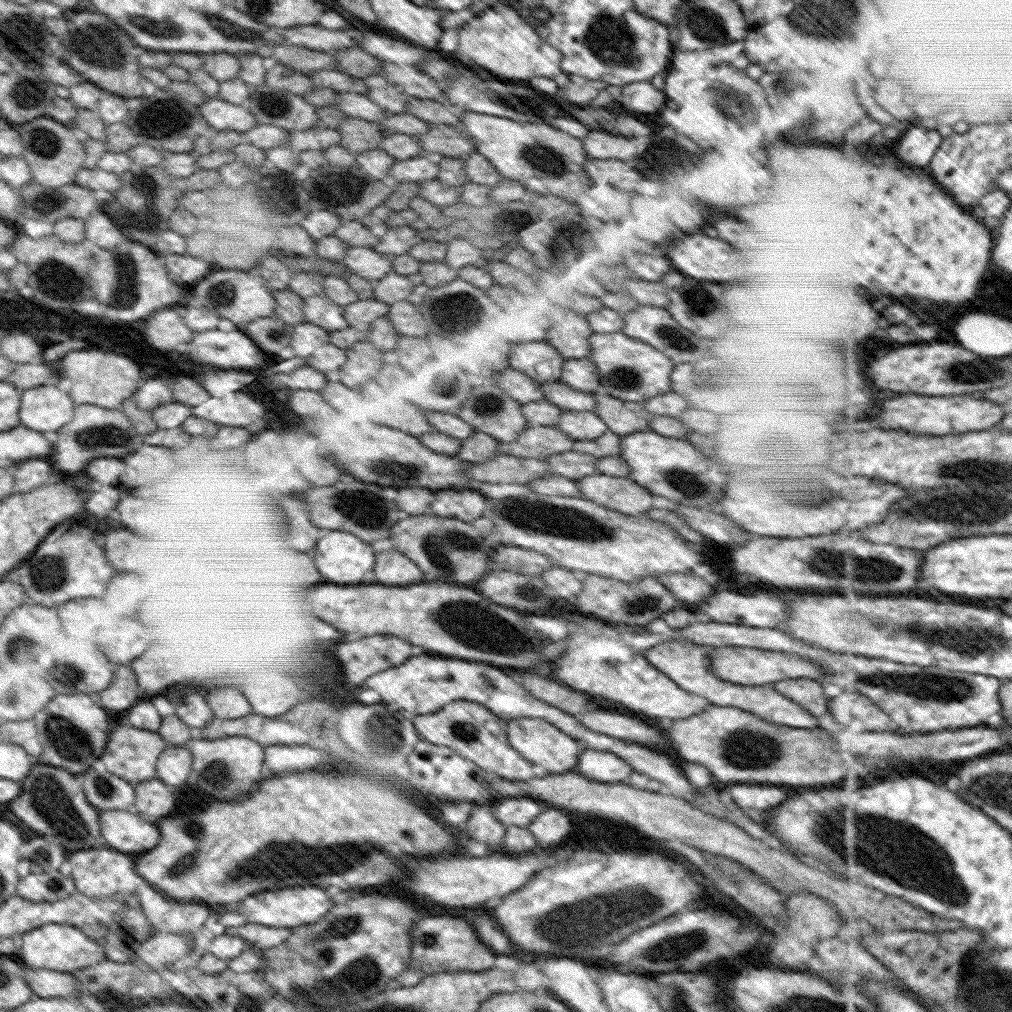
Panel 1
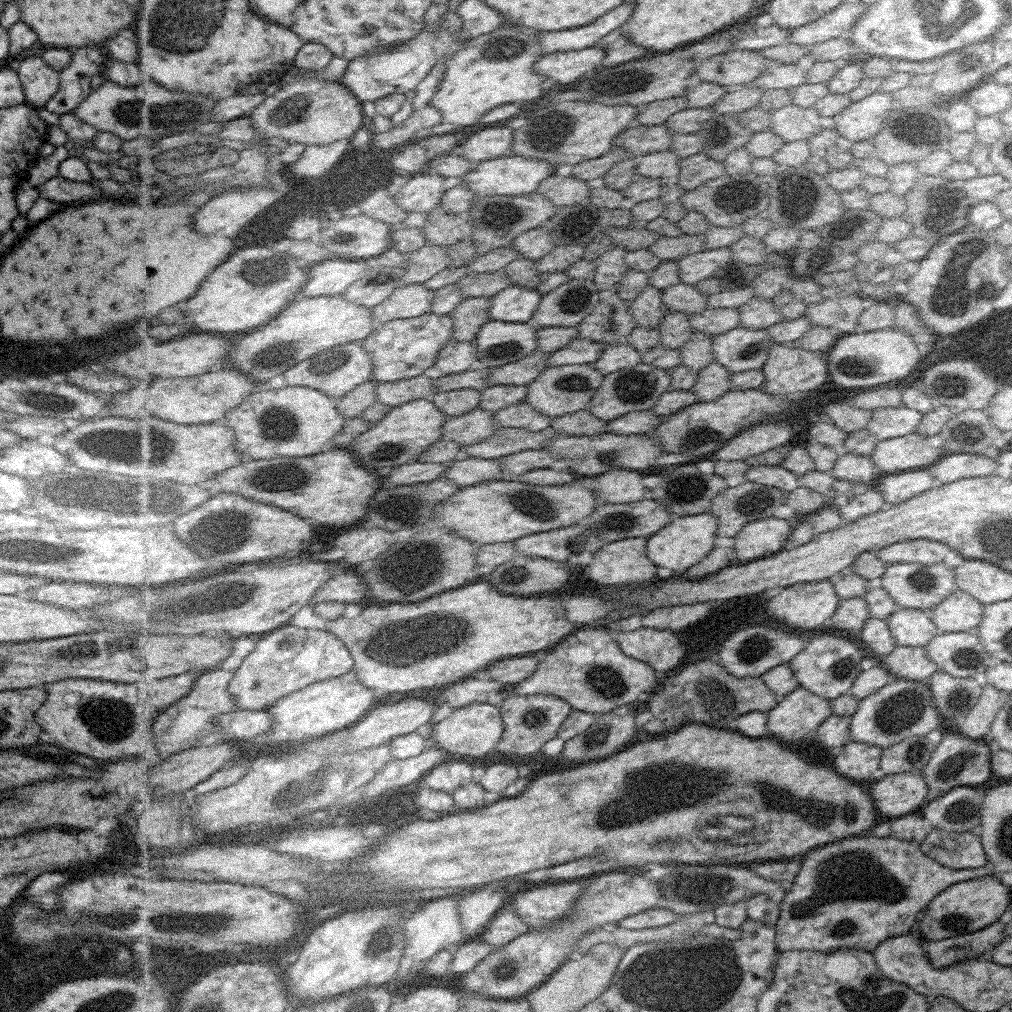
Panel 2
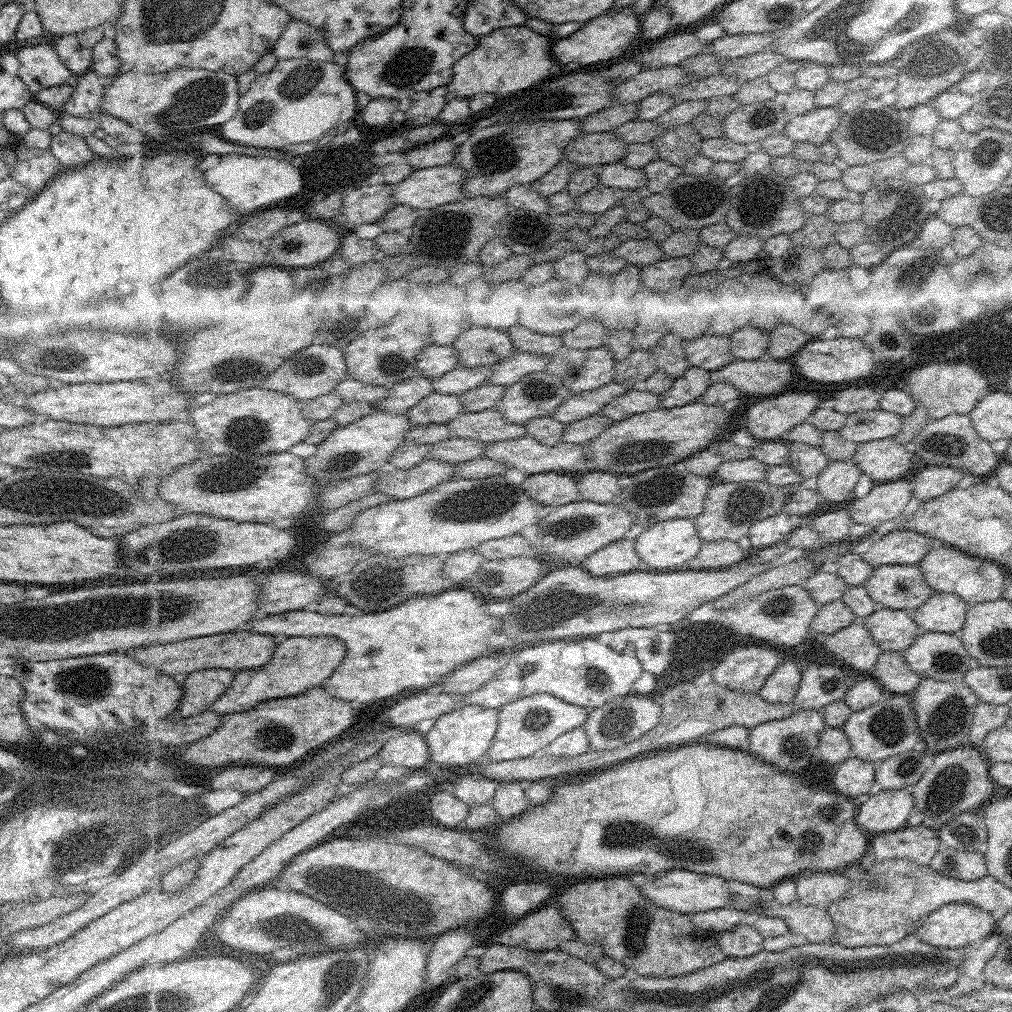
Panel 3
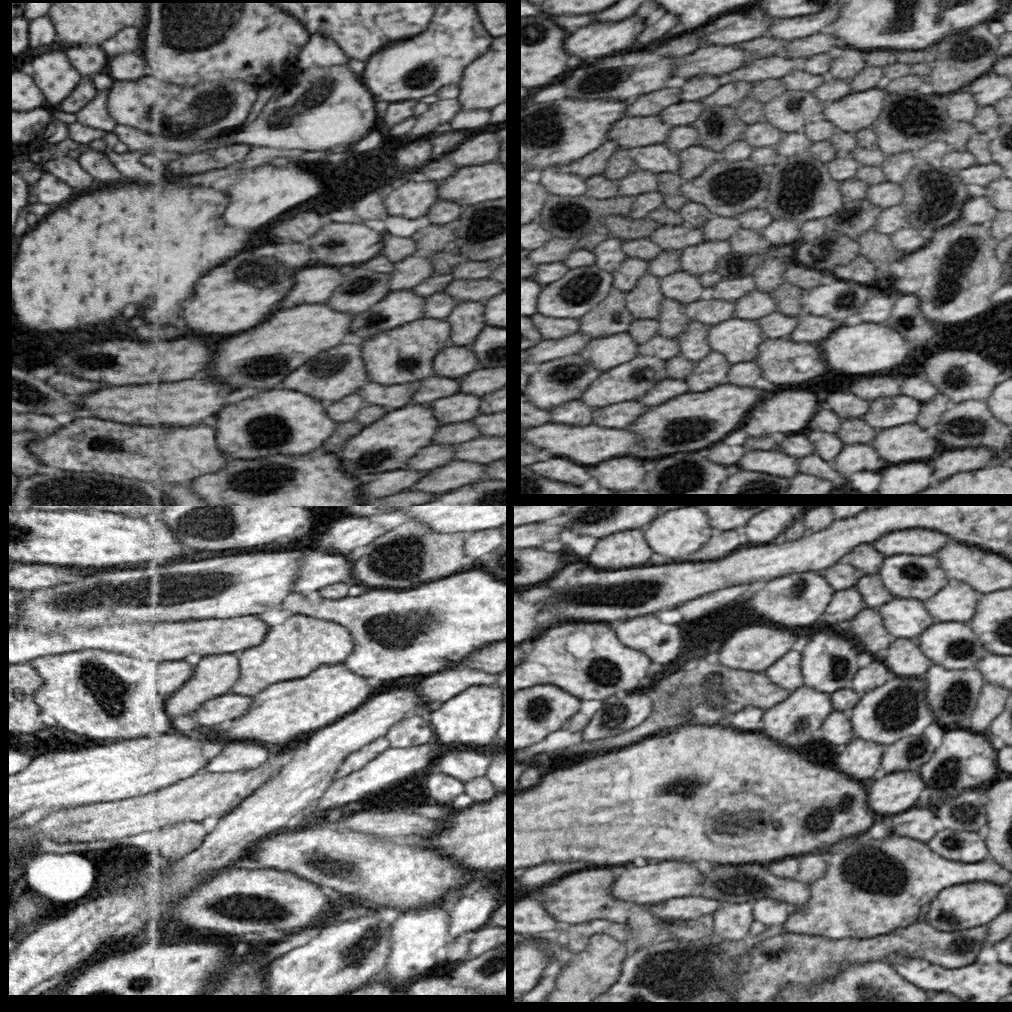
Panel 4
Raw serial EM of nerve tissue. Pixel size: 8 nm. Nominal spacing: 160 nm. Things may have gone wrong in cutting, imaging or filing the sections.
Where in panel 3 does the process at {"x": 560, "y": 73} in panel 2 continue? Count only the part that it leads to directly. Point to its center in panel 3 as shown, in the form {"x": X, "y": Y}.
{"x": 609, "y": 37}

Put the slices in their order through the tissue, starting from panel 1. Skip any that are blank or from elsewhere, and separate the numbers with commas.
1, 3, 4, 2

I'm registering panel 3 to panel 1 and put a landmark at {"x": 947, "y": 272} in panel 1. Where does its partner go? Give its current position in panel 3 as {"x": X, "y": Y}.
{"x": 39, "y": 260}

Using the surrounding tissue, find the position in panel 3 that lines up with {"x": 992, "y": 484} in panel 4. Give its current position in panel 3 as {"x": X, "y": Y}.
{"x": 986, "y": 496}

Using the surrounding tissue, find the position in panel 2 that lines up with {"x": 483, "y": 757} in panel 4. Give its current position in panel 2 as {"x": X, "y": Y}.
{"x": 474, "y": 774}

